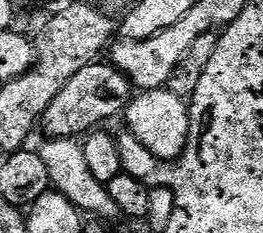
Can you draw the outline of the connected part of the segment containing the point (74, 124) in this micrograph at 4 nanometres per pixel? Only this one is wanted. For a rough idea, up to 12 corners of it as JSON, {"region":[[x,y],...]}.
{"region":[[95,61],[41,117],[49,138],[78,139],[119,118],[136,94]]}

